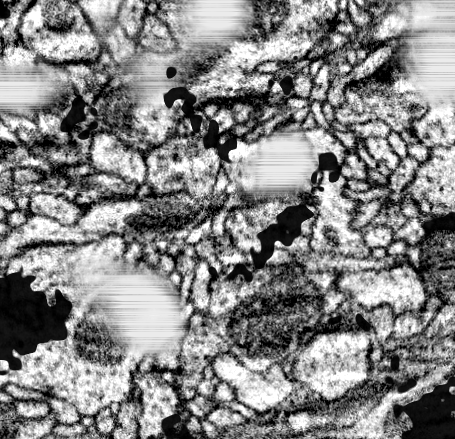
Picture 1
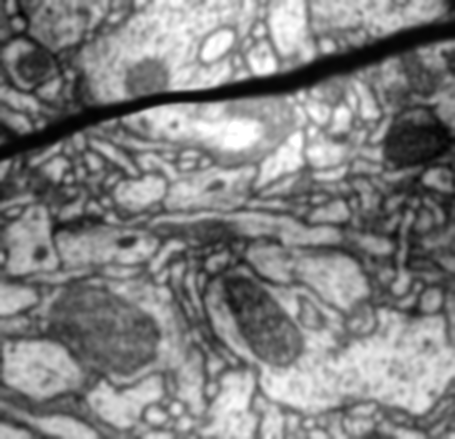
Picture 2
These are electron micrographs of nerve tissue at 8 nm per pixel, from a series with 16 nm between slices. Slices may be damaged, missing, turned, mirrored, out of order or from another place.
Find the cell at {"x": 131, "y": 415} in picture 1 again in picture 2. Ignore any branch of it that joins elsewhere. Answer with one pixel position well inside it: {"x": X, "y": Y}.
{"x": 272, "y": 429}

